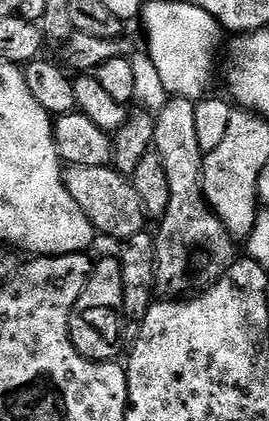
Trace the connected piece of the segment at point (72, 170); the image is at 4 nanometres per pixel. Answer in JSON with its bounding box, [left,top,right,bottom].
[64,165,148,242]

